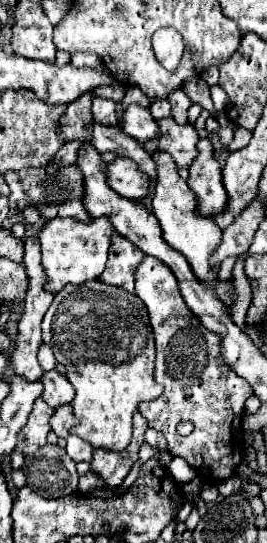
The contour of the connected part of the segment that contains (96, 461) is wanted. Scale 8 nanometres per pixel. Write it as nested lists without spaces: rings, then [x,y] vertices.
[[[138,411],[134,417],[134,433],[128,449],[124,453],[108,453],[106,449],[96,449],[92,459],[92,471],[98,473],[106,485],[118,487],[122,479],[128,475],[132,465],[138,461],[138,449],[142,445],[144,431],[148,429],[148,421],[144,421],[142,413]]]

